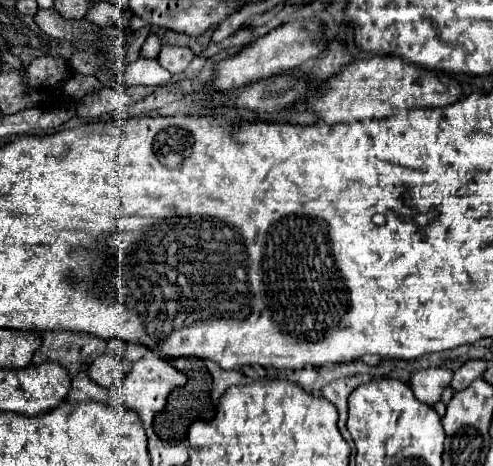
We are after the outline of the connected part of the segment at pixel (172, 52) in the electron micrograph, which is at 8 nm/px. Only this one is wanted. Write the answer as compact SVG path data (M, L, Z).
M164 46L158 54L160 58L160 64L170 70L172 74L178 74L178 72L184 72L184 68L192 62L194 54L188 50L188 48L176 48L176 46Z

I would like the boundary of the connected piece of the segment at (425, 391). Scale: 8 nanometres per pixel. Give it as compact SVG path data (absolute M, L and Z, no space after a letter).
M424 368L416 370L410 376L410 388L420 402L434 406L440 400L444 388L450 384L450 380L452 380L452 370L448 368Z

